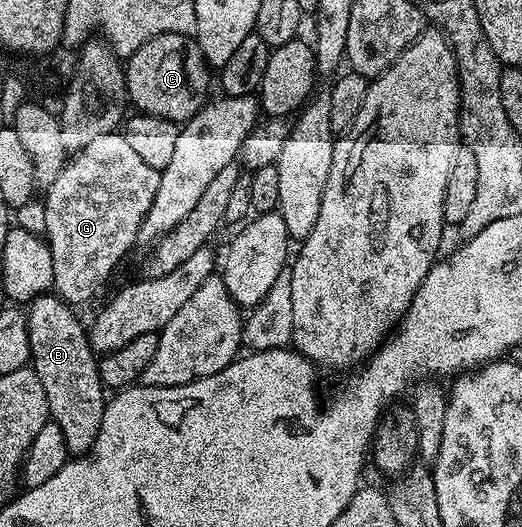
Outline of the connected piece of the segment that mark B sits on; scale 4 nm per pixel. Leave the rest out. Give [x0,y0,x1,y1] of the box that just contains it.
[25,292,107,456]

